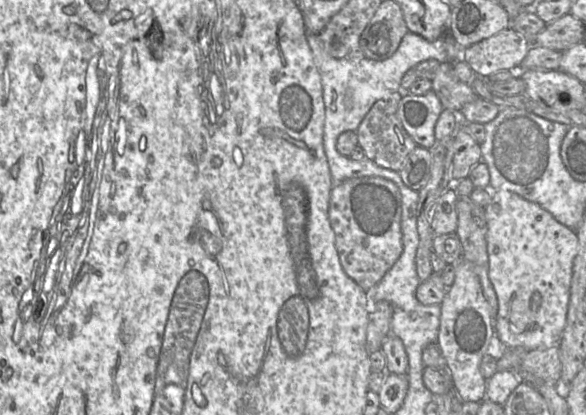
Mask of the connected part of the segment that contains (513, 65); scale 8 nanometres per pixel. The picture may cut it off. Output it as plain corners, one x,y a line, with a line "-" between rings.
510,26
487,39
462,49
461,59
471,67
476,76
488,77
504,70
517,72
530,46
524,36

